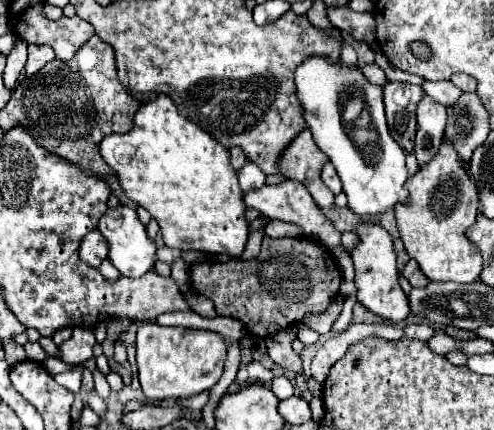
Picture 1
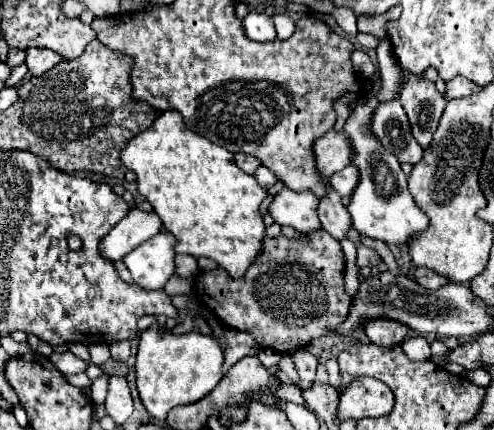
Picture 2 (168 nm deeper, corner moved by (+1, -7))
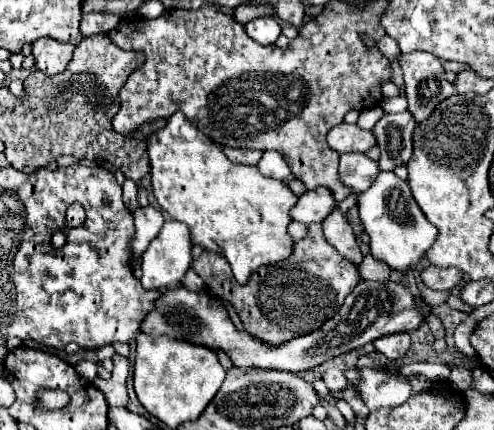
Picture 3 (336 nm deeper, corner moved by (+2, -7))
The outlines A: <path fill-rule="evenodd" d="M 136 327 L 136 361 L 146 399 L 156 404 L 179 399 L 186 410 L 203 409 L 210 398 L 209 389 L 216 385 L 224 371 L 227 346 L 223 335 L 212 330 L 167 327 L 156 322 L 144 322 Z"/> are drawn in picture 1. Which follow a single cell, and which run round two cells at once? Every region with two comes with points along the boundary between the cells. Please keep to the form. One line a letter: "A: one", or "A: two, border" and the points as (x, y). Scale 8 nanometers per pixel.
A: two, border (208, 392), (202, 390), (179, 400)

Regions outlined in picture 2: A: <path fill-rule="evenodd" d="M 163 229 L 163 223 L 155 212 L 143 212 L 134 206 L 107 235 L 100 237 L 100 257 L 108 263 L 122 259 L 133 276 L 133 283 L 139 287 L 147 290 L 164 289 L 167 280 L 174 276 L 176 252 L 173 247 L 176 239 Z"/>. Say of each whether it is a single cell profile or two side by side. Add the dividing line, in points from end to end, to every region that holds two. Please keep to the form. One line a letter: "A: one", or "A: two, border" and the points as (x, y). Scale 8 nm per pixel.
A: two, border (163, 230), (158, 231), (133, 247), (122, 259)

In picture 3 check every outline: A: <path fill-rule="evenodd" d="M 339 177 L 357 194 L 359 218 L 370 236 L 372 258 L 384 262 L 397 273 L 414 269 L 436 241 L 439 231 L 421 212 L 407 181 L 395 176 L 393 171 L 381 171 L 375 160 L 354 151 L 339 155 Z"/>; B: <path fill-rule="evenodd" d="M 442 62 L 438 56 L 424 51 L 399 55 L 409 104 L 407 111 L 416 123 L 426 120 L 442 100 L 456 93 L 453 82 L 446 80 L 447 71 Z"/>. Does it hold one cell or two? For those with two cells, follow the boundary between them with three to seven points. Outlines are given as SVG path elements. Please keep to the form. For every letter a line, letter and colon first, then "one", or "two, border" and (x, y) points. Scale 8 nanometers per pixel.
A: two, border (381, 171), (364, 191), (357, 194)
B: one

